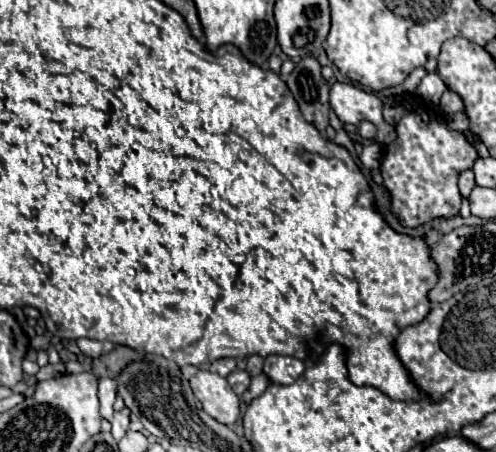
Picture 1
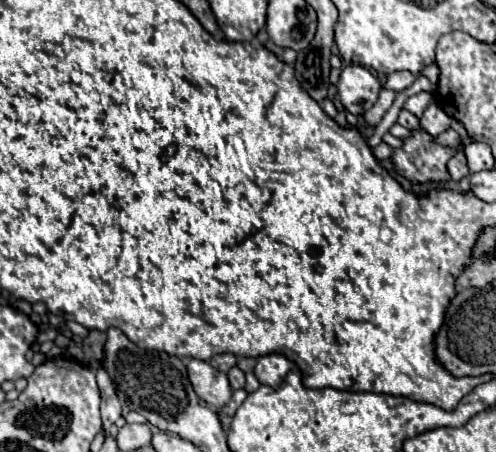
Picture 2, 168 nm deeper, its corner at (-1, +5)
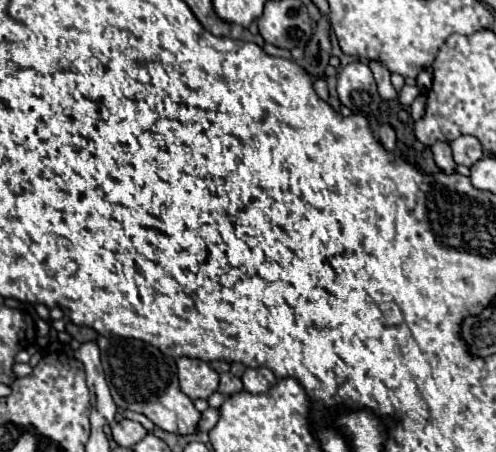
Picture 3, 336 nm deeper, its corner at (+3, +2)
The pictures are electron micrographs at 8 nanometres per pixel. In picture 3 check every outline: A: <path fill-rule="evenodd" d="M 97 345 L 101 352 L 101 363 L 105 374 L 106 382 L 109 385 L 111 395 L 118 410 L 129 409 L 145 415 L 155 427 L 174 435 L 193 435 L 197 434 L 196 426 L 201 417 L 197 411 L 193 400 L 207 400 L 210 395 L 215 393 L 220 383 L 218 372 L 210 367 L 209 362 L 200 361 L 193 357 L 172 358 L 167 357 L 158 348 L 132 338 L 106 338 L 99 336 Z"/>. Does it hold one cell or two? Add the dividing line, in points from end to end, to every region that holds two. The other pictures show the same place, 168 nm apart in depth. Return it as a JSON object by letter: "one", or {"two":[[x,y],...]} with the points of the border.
{"A":{"two":[[176,359],[176,374],[179,388],[192,400]]}}

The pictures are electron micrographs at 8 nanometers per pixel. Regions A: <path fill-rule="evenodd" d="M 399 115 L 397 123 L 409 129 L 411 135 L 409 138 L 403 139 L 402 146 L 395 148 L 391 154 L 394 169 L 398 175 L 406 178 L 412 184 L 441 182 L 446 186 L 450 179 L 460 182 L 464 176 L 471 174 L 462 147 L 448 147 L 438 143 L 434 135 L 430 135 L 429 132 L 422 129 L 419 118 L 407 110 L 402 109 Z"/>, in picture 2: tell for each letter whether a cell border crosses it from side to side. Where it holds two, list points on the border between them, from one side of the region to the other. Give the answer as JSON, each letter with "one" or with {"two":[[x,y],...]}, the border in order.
{"A":{"two":[[460,147],[446,165],[451,178]]}}

